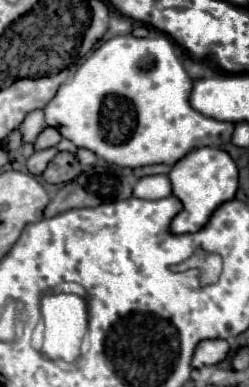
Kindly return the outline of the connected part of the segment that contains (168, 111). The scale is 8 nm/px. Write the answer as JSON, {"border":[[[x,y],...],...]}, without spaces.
{"border":[[[115,36],[103,42],[79,62],[73,78],[61,84],[53,100],[45,106],[45,124],[57,128],[63,138],[71,140],[77,148],[95,152],[109,164],[121,168],[139,168],[149,164],[173,166],[187,152],[201,146],[221,148],[233,136],[231,122],[219,122],[203,116],[189,104],[193,80],[189,80],[181,60],[175,54],[175,46],[169,36]]]}

